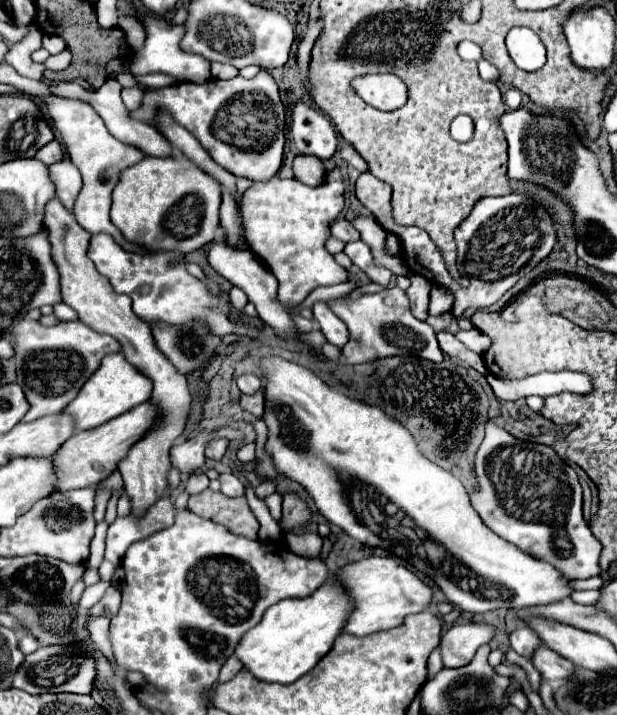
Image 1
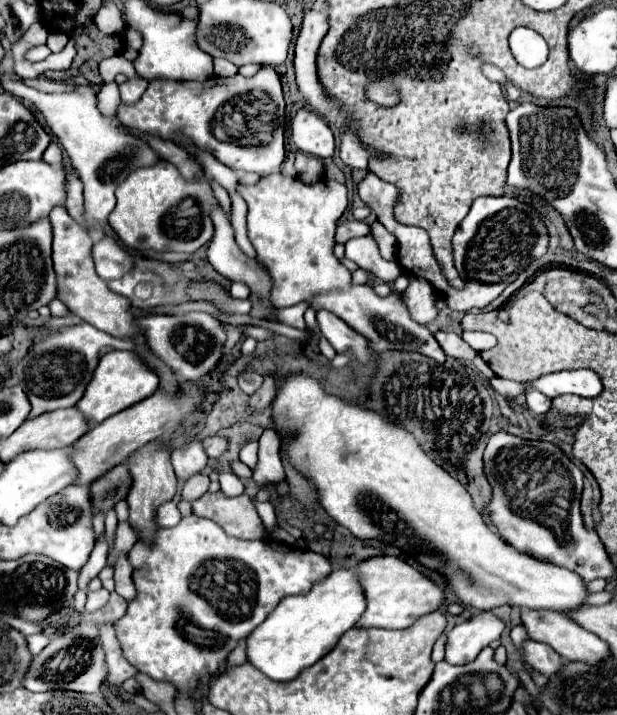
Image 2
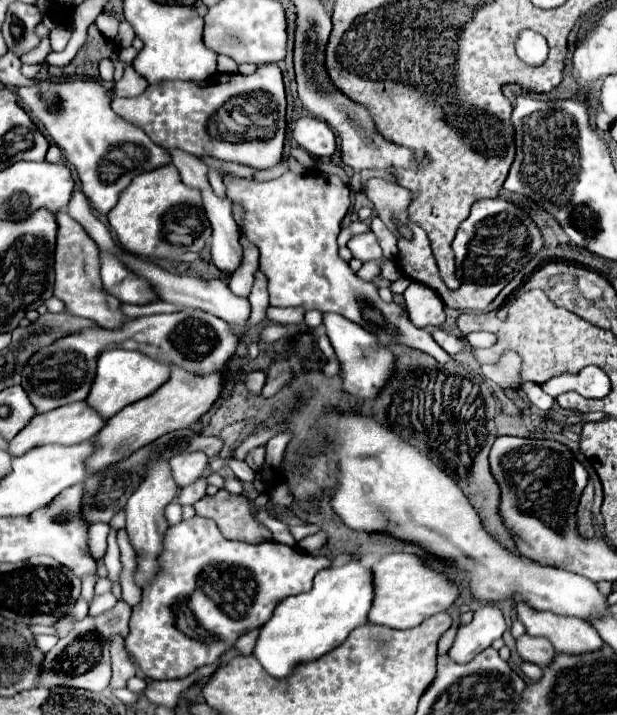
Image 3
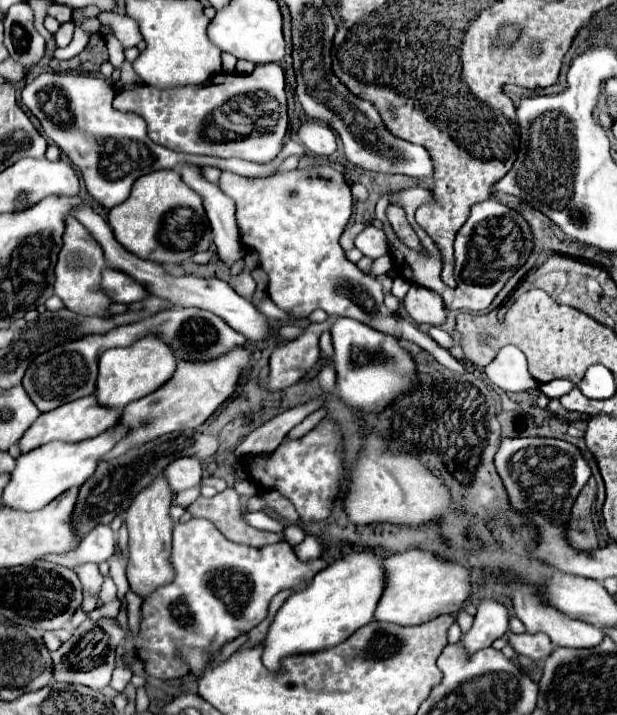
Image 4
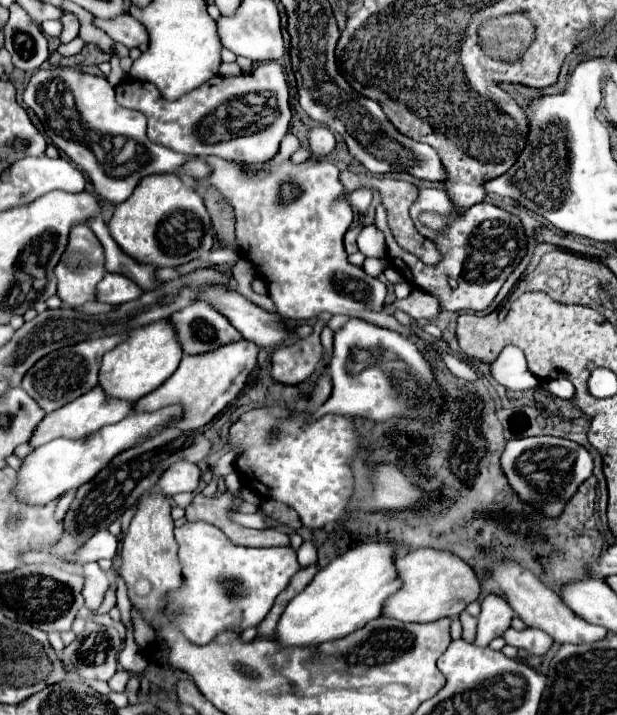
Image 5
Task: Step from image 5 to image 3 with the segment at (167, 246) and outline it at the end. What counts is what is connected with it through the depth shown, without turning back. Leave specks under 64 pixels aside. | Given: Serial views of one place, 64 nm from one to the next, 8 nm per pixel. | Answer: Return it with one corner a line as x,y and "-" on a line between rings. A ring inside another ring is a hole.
172,164
134,176
128,188
120,192
118,204
108,212
108,222
128,252
148,258
174,258
184,252
200,252
212,234
200,190
182,184

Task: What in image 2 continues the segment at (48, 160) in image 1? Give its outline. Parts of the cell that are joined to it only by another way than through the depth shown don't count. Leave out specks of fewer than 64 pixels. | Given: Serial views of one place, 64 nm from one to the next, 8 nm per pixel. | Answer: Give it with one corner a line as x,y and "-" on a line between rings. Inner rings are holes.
50,142
50,146
42,154
42,160
48,162
50,166
60,166
62,164
62,150
60,150
60,146
56,142

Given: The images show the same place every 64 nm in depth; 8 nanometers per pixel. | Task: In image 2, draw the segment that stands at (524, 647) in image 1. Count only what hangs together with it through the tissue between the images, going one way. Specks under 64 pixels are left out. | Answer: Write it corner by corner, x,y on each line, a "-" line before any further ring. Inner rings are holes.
516,626
516,628
512,628
510,638
512,638
512,642
514,642
516,650
522,650
522,644
524,644
526,640
530,640
530,636
528,636
528,632
526,632
526,628
524,628
524,626

